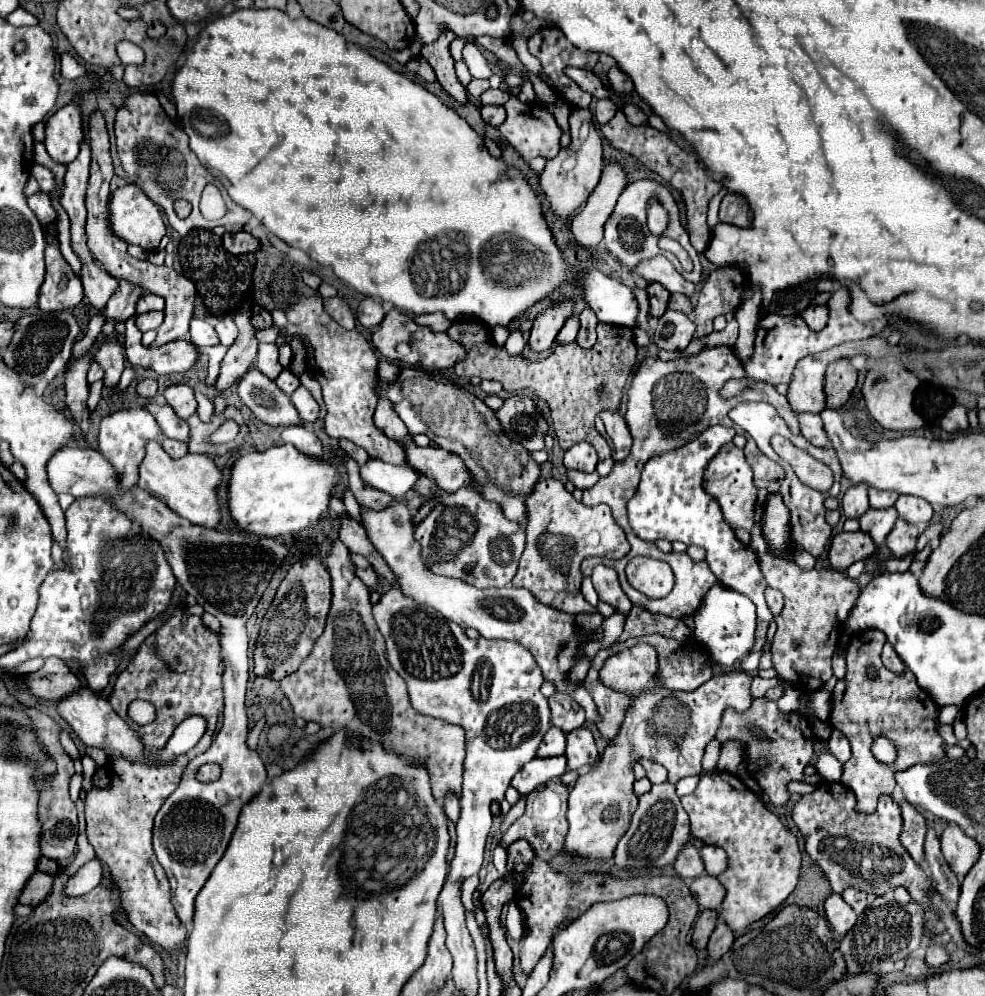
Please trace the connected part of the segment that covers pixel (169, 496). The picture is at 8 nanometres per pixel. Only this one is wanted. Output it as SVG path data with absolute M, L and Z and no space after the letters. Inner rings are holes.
M147 440L145 458L139 464L139 488L165 502L177 516L187 518L193 524L215 528L219 524L219 506L215 488L221 480L221 472L213 460L205 454L187 454L179 460L171 458L157 440Z

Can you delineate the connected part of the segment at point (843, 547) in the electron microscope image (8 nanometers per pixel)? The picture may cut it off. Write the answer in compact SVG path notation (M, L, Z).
M841 532L833 536L829 548L829 564L837 570L847 570L857 560L867 560L877 554L877 544L867 532Z

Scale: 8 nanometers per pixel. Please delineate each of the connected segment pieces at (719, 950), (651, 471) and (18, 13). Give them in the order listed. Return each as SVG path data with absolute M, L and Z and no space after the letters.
M719 922L717 928L713 930L711 938L709 938L709 962L715 962L719 960L719 956L723 956L735 942L735 932L725 924L725 922Z
M711 426L705 432L701 432L701 436L697 436L697 440L693 440L681 448L675 448L675 450L669 450L669 452L649 458L649 462L643 466L637 492L627 502L627 514L629 514L629 524L631 524L633 532L641 540L653 542L653 540L665 538L669 542L679 540L687 546L695 544L695 546L703 548L707 554L705 560L707 560L711 572L717 576L717 580L725 588L745 594L757 606L759 620L769 622L773 616L771 616L771 612L765 604L765 598L763 598L765 578L759 570L757 554L749 546L741 544L735 538L735 532L723 520L721 508L701 488L701 474L705 470L705 464L711 460L711 456L715 456L715 452L719 452L721 444L729 442L733 436L735 436L733 428Z
M17 8L15 12L11 12L7 16L7 22L13 24L13 26L37 26L39 24L39 20L33 14L29 14L27 10L23 10L23 8Z

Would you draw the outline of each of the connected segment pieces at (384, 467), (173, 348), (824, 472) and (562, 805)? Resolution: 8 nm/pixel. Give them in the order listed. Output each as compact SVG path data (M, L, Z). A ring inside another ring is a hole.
M369 460L369 464L361 466L361 478L365 484L379 488L391 496L405 496L417 482L417 472L409 466L395 466L381 460Z
M129 318L125 328L125 356L131 366L145 368L155 374L173 374L189 370L197 358L195 348L187 340L173 340L159 348L143 346L135 318Z
M774 435L771 446L782 459L791 464L793 472L799 480L803 480L805 486L819 492L827 492L833 486L833 472L825 464L813 460L811 456L805 456L805 452L801 452L785 437Z
M547 782L545 786L541 786L539 790L533 790L531 794L527 794L527 810L525 814L503 834L501 838L501 846L507 848L511 846L515 840L527 840L535 852L535 856L551 862L553 856L557 852L561 852L563 848L563 840L567 834L567 820L565 820L565 812L567 812L567 794L569 794L569 786L565 786L563 782Z

